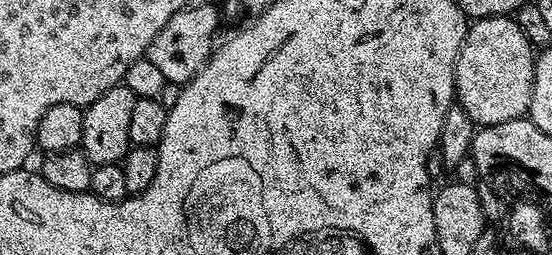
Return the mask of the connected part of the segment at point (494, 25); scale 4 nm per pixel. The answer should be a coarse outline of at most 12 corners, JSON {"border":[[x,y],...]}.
{"border":[[477,17],[455,64],[476,126],[530,110],[536,50],[518,20]]}

